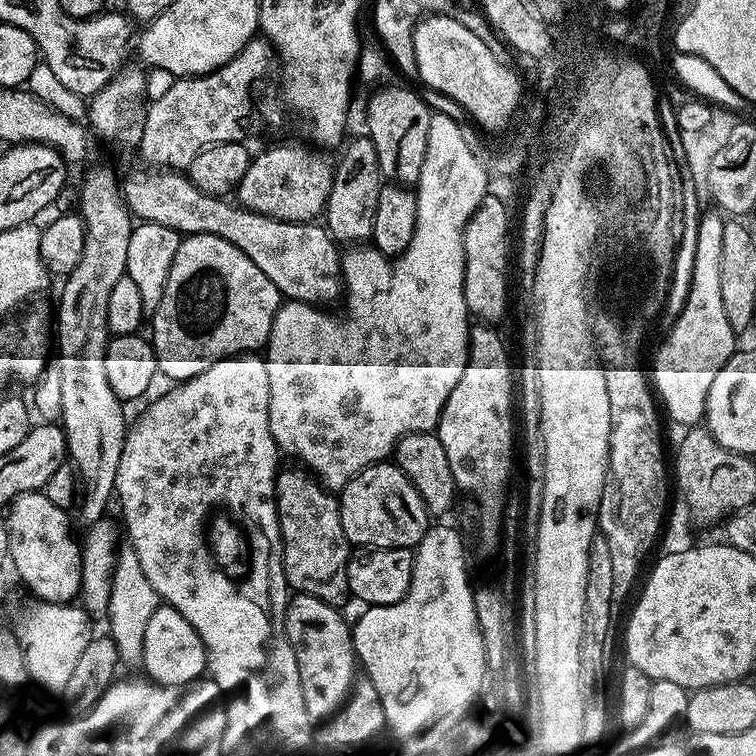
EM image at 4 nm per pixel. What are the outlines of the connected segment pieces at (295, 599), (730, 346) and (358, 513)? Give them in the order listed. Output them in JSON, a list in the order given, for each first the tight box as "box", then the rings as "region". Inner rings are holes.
[{"box":[284,594,358,722],"region":[[[296,594],[293,595],[291,599],[289,599],[288,611],[284,614],[286,634],[288,635],[290,646],[294,650],[294,658],[298,662],[298,674],[302,678],[302,698],[306,698],[306,710],[310,710],[312,719],[317,722],[327,721],[329,718],[335,717],[337,713],[339,713],[341,709],[343,709],[348,698],[348,692],[350,691],[350,689],[352,689],[352,682],[358,675],[358,661],[356,658],[356,651],[354,650],[354,646],[352,645],[352,629],[350,627],[349,621],[344,621],[344,616],[340,612],[343,611],[341,611],[339,607],[327,604],[326,602],[322,602],[318,598],[314,598],[313,596],[306,596],[303,594]]]},{"box":[650,211,737,426],"region":[[[705,211],[698,220],[697,252],[694,254],[693,278],[685,308],[672,329],[663,337],[656,352],[656,365],[650,368],[654,392],[659,403],[676,424],[696,426],[705,419],[704,407],[714,382],[714,374],[737,351],[737,333],[726,322],[722,310],[722,226],[725,217],[719,211]]]},{"box":[338,462,430,549],"region":[[[381,462],[364,468],[346,487],[339,489],[338,499],[342,530],[346,534],[349,545],[352,546],[415,549],[430,526],[428,507],[422,502],[418,490],[410,482],[410,478],[406,478],[404,471],[394,462]]]}]

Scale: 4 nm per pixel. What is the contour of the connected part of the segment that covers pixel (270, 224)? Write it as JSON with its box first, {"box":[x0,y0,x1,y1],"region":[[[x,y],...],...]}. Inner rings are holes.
{"box":[122,166,341,306],"region":[[[140,166],[137,172],[123,177],[122,191],[128,210],[137,221],[170,226],[170,230],[181,234],[208,232],[238,246],[238,250],[242,250],[242,254],[246,254],[246,258],[250,258],[250,262],[254,262],[254,266],[274,282],[281,297],[320,306],[341,299],[341,253],[336,252],[337,241],[329,236],[323,223],[291,224],[254,214],[231,199],[198,190],[198,186],[194,186],[194,182],[190,182],[180,170],[149,170]]]}

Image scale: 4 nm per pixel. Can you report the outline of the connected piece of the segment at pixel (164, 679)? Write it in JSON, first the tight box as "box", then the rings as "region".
{"box":[142,603,208,690],"region":[[[161,603],[160,607],[154,610],[154,618],[150,618],[150,623],[146,626],[142,660],[143,671],[148,671],[147,679],[168,690],[180,690],[199,681],[208,666],[206,646],[198,636],[198,630],[194,630],[194,626],[190,626],[190,622],[186,622],[186,618],[178,614],[178,610],[166,603]]]}

